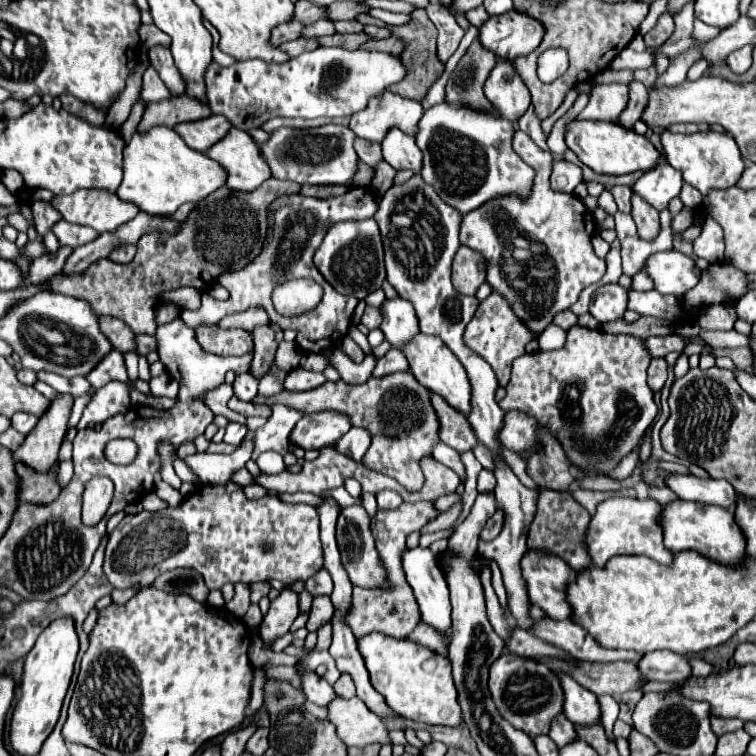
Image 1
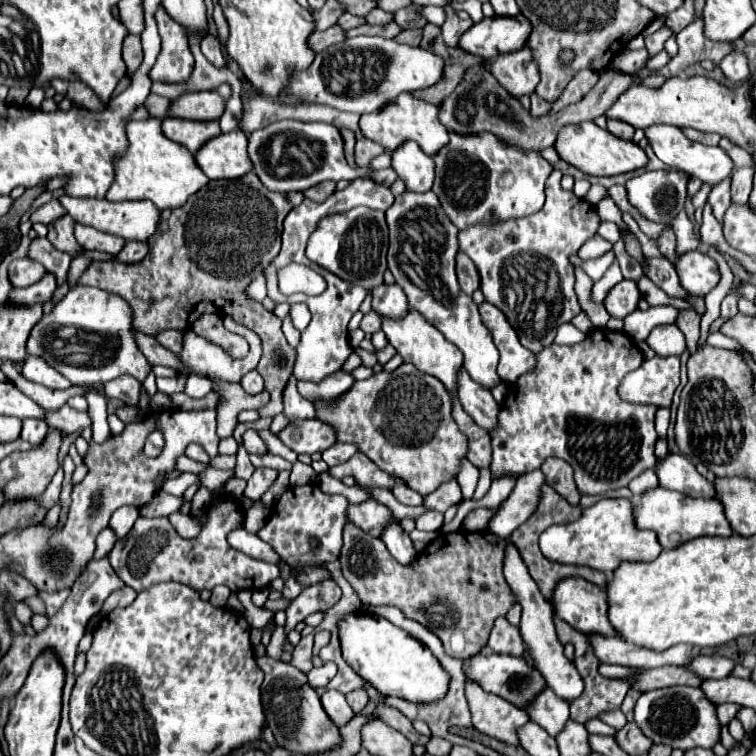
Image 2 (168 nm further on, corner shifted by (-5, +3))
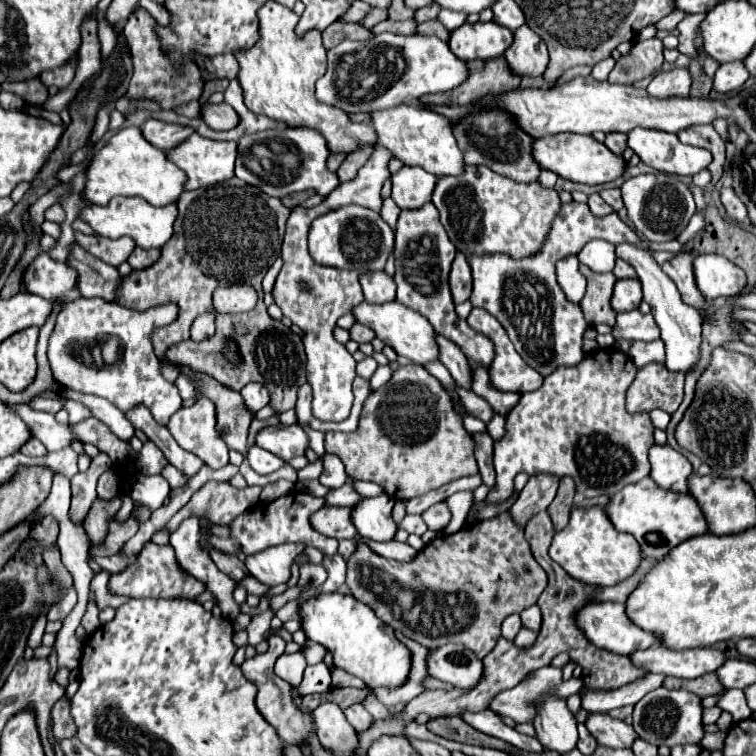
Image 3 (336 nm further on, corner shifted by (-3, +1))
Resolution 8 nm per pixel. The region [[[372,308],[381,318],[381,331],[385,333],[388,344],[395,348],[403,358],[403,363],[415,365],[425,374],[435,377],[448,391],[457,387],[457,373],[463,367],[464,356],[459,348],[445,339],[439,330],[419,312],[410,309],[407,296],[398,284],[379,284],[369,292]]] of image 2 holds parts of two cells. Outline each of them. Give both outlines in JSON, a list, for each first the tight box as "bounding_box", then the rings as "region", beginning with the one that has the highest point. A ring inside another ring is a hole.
[{"bounding_box":[369,284,410,318],"region":[[[379,284],[369,292],[372,299],[372,308],[381,317],[402,318],[410,309],[407,296],[398,284]]]},{"bounding_box":[381,309,464,391],"region":[[[409,309],[407,315],[394,319],[382,316],[381,331],[385,333],[388,344],[395,348],[403,358],[403,363],[415,365],[425,374],[435,377],[445,385],[448,391],[457,387],[457,373],[463,367],[464,356],[459,348],[445,339],[439,330],[419,312]]]}]

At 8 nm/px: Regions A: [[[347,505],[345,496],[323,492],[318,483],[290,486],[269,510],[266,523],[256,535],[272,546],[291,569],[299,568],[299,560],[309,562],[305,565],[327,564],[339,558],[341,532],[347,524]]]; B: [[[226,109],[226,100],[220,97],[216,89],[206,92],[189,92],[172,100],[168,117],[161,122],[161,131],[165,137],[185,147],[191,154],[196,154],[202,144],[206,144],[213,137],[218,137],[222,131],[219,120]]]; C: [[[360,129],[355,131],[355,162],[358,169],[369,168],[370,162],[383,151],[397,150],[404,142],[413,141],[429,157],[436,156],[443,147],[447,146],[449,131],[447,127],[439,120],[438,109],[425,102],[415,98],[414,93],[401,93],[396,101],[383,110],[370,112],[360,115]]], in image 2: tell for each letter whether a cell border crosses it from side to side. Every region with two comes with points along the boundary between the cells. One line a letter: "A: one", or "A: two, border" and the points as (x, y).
A: one
B: two, border (168, 115), (186, 119), (214, 119), (218, 121)
C: two, border (360, 128), (360, 131), (365, 136), (376, 141), (384, 150)

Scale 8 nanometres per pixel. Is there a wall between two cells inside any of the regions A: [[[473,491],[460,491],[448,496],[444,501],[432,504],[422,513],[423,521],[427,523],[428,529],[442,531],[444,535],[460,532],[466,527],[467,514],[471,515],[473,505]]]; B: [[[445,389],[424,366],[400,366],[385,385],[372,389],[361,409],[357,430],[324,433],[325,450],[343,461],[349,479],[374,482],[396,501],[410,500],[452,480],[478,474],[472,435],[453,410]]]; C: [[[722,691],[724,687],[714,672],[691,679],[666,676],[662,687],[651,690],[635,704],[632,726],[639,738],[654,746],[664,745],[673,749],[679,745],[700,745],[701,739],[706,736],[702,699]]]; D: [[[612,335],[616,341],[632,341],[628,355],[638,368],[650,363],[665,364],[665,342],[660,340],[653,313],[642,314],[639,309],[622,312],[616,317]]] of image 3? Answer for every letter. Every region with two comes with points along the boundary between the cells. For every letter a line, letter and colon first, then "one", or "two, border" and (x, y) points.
A: two, border (444, 500), (450, 512), (450, 518), (442, 531)
B: one
C: two, border (662, 687), (685, 689), (696, 693), (702, 698)
D: two, border (659, 340), (645, 341), (632, 341)

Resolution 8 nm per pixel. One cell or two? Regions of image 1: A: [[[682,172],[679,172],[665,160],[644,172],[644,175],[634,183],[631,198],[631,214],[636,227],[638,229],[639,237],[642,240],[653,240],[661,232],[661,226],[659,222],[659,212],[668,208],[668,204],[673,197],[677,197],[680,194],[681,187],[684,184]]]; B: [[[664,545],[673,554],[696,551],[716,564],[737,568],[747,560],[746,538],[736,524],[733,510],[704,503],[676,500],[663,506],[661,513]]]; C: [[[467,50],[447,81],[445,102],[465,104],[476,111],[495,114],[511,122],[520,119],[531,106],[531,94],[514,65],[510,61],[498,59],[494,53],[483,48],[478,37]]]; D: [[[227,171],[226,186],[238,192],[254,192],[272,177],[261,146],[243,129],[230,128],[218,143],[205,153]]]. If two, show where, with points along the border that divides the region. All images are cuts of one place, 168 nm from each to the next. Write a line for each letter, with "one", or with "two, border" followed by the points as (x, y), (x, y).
A: two, border (633, 192), (646, 201), (659, 211)
B: one
C: two, border (498, 59), (487, 75), (482, 87), (485, 98), (492, 107), (493, 113)
D: one

